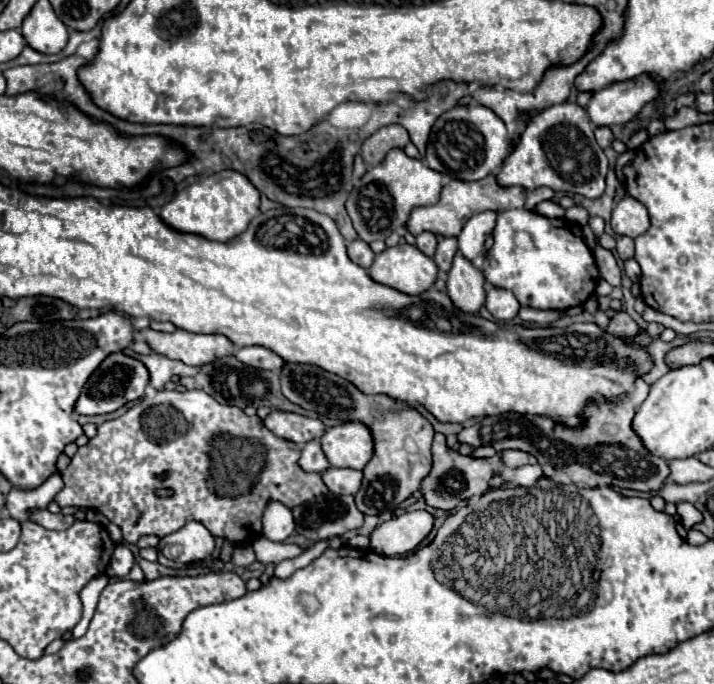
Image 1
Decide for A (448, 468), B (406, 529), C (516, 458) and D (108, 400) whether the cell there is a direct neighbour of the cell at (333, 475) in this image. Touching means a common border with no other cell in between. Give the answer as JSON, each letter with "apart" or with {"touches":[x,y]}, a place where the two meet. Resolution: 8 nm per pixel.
{"A":"apart","B":"apart","C":"apart","D":"apart"}

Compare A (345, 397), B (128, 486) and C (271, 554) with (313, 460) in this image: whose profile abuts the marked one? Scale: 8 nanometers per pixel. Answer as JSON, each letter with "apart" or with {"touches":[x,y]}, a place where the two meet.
{"A":"apart","B":{"touches":[301,466]},"C":"apart"}

